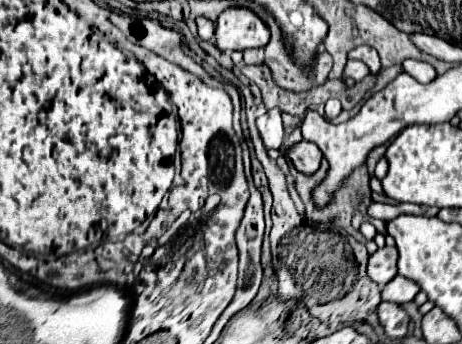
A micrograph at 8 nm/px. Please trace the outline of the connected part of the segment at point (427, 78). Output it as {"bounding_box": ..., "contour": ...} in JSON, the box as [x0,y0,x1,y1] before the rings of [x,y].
{"bounding_box":[403,58,437,84],"contour":[[[407,58],[407,60],[403,62],[403,68],[405,68],[407,74],[411,74],[415,80],[419,80],[419,82],[423,82],[423,84],[431,82],[431,80],[437,76],[435,68],[433,68],[429,62],[413,60],[413,58]]]}

